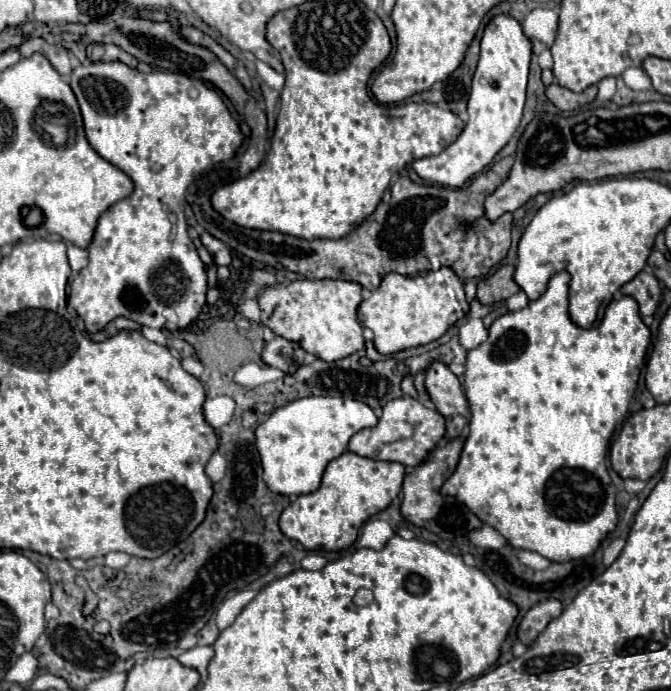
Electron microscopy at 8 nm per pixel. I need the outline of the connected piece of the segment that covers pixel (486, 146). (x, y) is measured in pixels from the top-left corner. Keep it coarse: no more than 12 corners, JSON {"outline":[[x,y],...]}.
{"outline":[[505,14],[485,26],[469,122],[411,164],[459,188],[521,122],[531,40]]}

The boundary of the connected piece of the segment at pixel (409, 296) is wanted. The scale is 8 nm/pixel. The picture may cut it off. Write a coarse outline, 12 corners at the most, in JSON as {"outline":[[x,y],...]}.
{"outline":[[451,268],[387,274],[359,304],[379,354],[439,340],[469,312]]}

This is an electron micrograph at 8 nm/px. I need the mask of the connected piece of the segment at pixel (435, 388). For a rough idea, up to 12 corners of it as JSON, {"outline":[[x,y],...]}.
{"outline":[[441,362],[425,388],[447,420],[447,440],[463,434],[469,406],[459,378]]}

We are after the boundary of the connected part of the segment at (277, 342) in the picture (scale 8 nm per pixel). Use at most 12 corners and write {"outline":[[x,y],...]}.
{"outline":[[273,338],[261,352],[267,366],[293,374],[305,350],[285,338]]}

